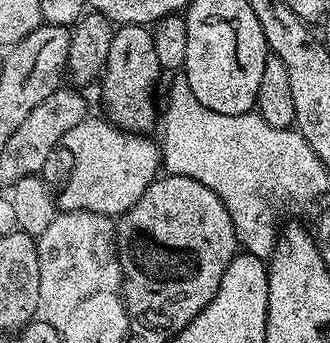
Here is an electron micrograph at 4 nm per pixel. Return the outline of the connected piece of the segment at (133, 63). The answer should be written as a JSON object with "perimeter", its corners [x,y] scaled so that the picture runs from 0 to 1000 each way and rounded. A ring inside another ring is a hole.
{"perimeter":[[[373,73],[345,82],[336,149],[324,149],[324,184],[303,227],[306,283],[318,292],[315,338],[382,388],[455,385],[452,373],[482,353],[482,318],[464,309],[464,257],[476,222],[494,204],[470,160],[470,114],[436,73]]]}

